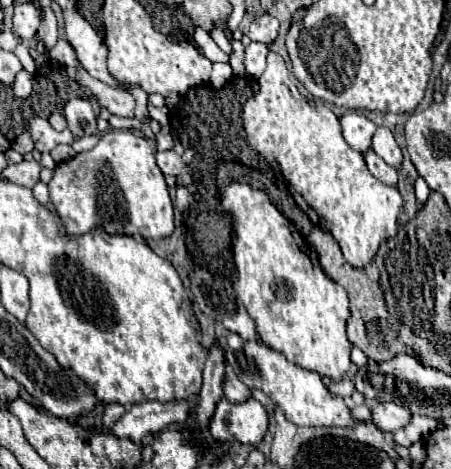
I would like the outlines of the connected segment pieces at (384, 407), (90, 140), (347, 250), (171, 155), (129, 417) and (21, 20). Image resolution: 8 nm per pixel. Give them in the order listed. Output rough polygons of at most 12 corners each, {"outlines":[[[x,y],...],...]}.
{"outlines":[[[378,403],[370,423],[380,431],[398,431],[410,421],[410,411]],[[96,135],[75,140],[72,148],[76,154],[92,149],[98,142]],[[270,51],[250,147],[362,269],[402,197]],[[174,151],[156,153],[164,175],[184,175],[182,157]],[[188,401],[132,405],[112,429],[116,437],[142,443],[192,415]],[[30,1],[16,3],[14,35],[36,37],[40,15]]]}

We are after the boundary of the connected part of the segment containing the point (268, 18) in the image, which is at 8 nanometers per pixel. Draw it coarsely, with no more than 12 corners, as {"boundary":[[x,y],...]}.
{"boundary":[[264,13],[252,21],[248,37],[270,45],[278,37],[278,19]]}

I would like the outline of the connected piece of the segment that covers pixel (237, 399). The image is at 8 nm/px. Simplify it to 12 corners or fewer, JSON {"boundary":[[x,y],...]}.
{"boundary":[[226,365],[224,397],[230,403],[244,403],[250,389]]}

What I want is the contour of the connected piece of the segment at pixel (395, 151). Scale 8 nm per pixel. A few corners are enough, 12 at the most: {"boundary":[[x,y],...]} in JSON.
{"boundary":[[378,127],[372,149],[390,167],[400,169],[402,151],[390,129]]}

